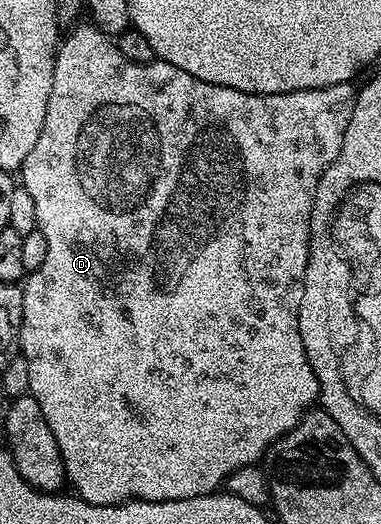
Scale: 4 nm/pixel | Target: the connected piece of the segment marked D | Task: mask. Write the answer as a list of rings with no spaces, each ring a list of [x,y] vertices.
[[[78,24],[69,31],[70,34],[61,39],[58,48],[58,59],[54,61],[52,72],[52,96],[48,96],[48,112],[44,112],[44,128],[40,128],[40,140],[36,140],[36,148],[28,152],[24,164],[20,167],[20,185],[28,188],[36,203],[37,230],[48,240],[48,256],[44,256],[44,264],[40,268],[29,271],[22,286],[24,296],[24,320],[20,332],[20,354],[28,364],[29,397],[40,404],[40,412],[44,412],[44,420],[48,420],[48,428],[52,428],[52,436],[56,436],[56,444],[60,448],[60,456],[64,460],[66,481],[77,497],[83,498],[88,504],[101,506],[119,506],[121,502],[167,502],[168,500],[188,500],[196,496],[213,494],[225,483],[226,477],[236,468],[255,465],[265,455],[266,449],[280,436],[295,426],[307,410],[319,401],[318,381],[316,372],[312,372],[310,358],[304,352],[304,340],[300,340],[298,331],[298,313],[300,300],[304,296],[304,276],[310,263],[310,217],[314,207],[316,188],[320,184],[322,174],[340,156],[340,144],[344,144],[344,132],[348,132],[348,120],[352,120],[352,108],[356,90],[349,82],[332,84],[328,88],[312,88],[287,94],[249,94],[234,88],[221,87],[220,84],[205,83],[204,80],[190,76],[188,72],[173,67],[164,61],[153,60],[148,63],[133,63],[121,55],[117,41],[93,24]]]

